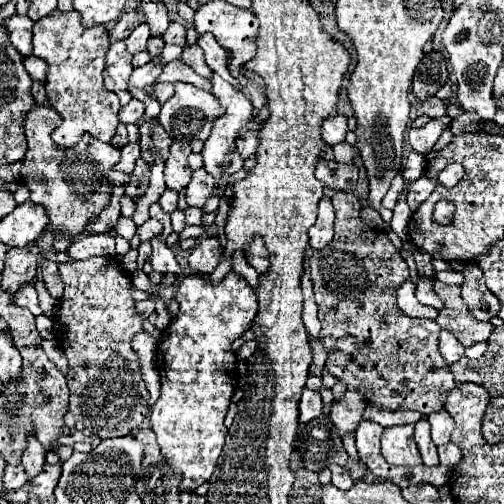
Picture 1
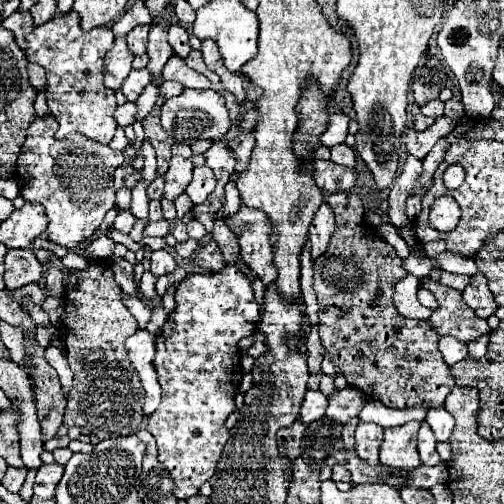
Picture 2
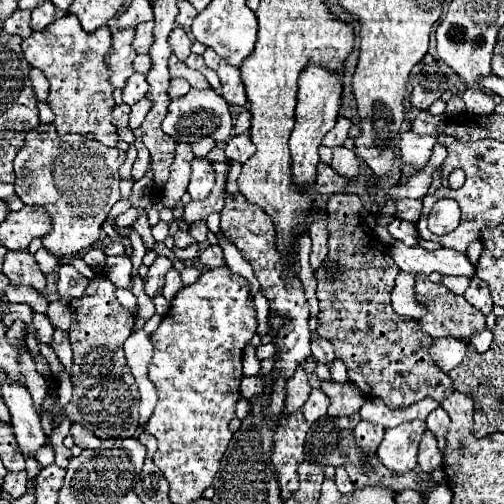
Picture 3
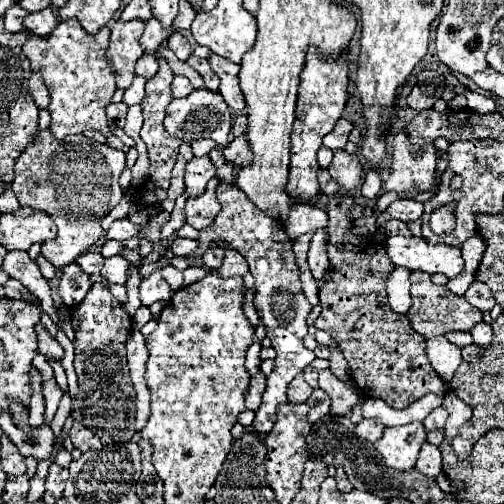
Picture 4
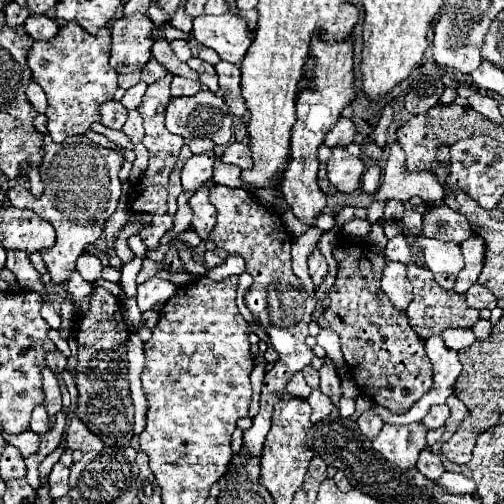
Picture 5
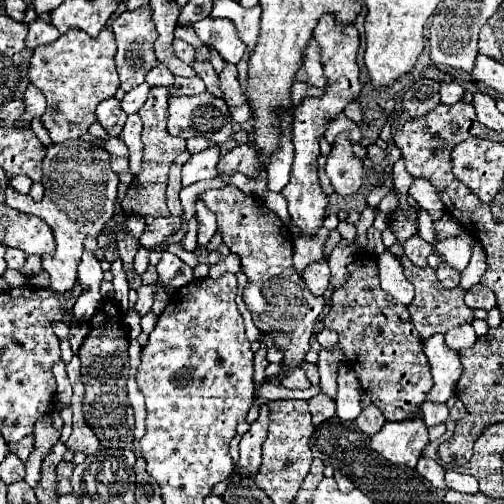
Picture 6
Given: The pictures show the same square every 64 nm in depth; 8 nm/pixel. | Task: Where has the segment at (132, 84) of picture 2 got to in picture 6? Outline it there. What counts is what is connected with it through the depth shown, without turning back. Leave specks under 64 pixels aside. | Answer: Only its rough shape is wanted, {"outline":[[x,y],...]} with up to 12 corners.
{"outline":[[144,84],[126,92],[122,110],[136,114],[144,106],[150,86]]}

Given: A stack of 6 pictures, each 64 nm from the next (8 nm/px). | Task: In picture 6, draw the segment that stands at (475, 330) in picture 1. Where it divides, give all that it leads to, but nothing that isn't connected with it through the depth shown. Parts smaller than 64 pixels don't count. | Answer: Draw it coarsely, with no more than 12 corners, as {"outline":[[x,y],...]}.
{"outline":[[398,258],[416,296],[408,310],[420,338],[472,322],[466,290],[444,288],[430,266]]}

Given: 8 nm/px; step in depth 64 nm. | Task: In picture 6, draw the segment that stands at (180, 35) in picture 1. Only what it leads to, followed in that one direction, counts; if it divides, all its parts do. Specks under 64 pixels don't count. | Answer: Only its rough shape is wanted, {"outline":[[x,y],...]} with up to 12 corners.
{"outline":[[174,40],[174,52],[182,62],[192,66],[196,60],[194,46]]}

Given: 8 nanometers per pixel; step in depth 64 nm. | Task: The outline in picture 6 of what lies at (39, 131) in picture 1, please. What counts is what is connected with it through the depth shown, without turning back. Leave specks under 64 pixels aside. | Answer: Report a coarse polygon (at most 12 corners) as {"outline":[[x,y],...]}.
{"outline":[[52,144],[44,198],[6,188],[10,208],[52,228],[50,286],[70,292],[84,238],[114,214],[118,176],[104,148]]}

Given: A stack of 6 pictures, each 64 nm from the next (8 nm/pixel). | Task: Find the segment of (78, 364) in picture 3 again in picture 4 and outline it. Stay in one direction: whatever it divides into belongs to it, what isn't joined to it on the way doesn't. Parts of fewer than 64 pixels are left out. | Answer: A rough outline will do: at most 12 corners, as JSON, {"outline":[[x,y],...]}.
{"outline":[[106,286],[72,308],[72,418],[104,444],[136,434],[132,318]]}

